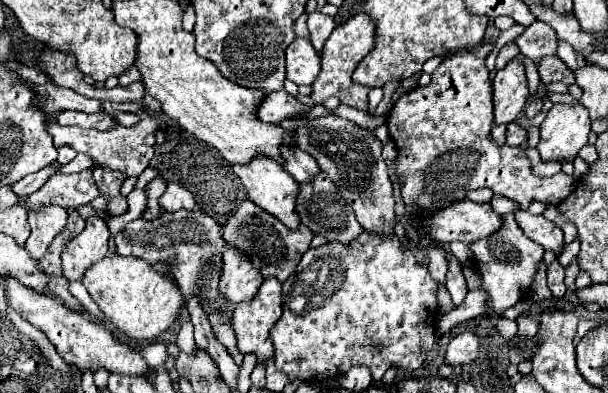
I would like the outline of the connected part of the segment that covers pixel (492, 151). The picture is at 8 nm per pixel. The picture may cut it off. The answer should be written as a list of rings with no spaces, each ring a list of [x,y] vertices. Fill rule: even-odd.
[[[484,44],[446,56],[434,70],[432,82],[402,94],[388,114],[388,134],[398,150],[394,166],[402,184],[402,200],[406,208],[414,208],[410,212],[418,224],[478,188],[490,188],[498,196],[516,200],[524,210],[530,200],[560,204],[574,188],[574,176],[558,172],[550,178],[538,178],[530,172],[524,148],[500,148],[492,140],[492,82],[484,66],[490,50],[492,44]]]

